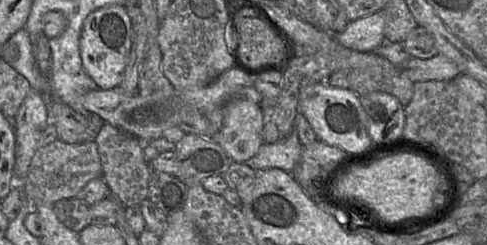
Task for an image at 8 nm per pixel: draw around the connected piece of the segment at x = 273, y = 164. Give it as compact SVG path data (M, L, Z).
M293 129L288 137L278 143L264 143L257 154L244 163L255 171L277 168L292 174L292 170L299 162L302 149L303 145Z

